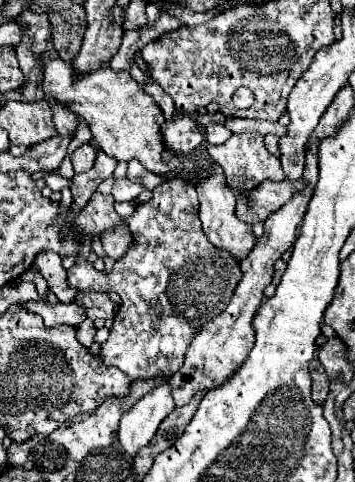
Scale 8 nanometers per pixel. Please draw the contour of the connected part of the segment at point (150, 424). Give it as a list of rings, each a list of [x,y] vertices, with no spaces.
[[[164,382],[146,392],[120,420],[118,440],[128,454],[136,454],[156,434],[160,422],[176,408],[170,396],[170,384]]]

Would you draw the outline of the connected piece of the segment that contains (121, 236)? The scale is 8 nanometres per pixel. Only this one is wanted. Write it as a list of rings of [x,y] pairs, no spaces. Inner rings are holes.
[[[114,228],[114,232],[102,232],[104,252],[114,260],[118,260],[128,250],[130,242],[132,242],[132,236],[128,228]]]

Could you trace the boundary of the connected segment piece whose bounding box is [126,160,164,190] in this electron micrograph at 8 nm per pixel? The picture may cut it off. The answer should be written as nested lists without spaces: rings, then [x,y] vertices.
[[[130,160],[128,162],[128,174],[126,174],[128,180],[144,186],[144,188],[156,188],[158,184],[164,182],[164,178],[160,176],[152,176],[152,172],[148,172],[146,168],[142,168],[142,164],[138,164],[138,160]]]

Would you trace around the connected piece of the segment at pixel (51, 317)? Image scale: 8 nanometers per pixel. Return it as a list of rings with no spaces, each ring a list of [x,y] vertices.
[[[26,302],[22,304],[28,312],[36,312],[44,318],[46,326],[58,326],[58,324],[68,324],[68,326],[78,326],[86,320],[86,312],[80,304],[50,304],[50,302]]]

